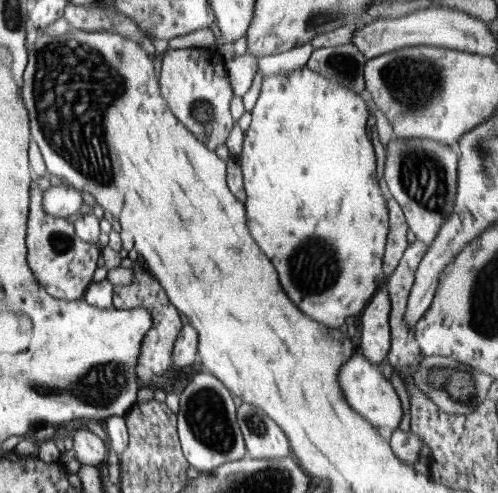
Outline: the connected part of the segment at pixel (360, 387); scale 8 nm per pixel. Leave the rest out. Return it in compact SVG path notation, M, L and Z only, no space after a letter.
M350 357L342 365L338 384L340 384L344 398L350 407L376 428L390 427L394 430L398 428L403 416L402 403L390 380L384 378L381 369L376 369L370 360L364 359L364 357Z

